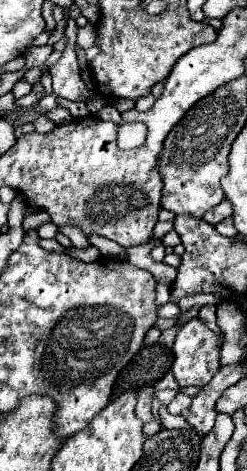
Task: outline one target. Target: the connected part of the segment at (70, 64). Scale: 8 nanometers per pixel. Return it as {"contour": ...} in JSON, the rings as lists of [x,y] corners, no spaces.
{"contour":[[[69,18],[64,32],[68,41],[60,61],[50,67],[50,75],[52,75],[52,87],[54,87],[56,97],[86,103],[88,99],[94,97],[94,93],[90,93],[84,81],[80,79],[80,67],[78,67],[76,54],[78,28],[75,20]]]}

